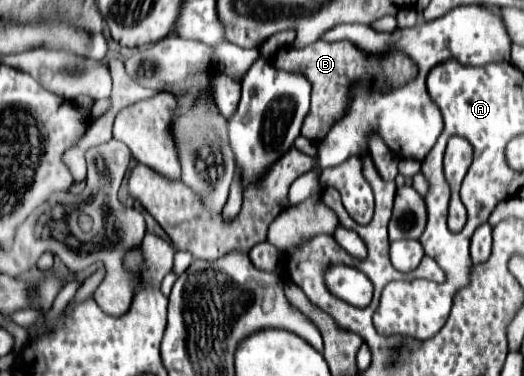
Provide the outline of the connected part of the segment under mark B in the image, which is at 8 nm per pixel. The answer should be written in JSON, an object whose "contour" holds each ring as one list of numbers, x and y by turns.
{"contour":[[318,41,312,43,304,49,292,49,292,47,282,47,274,57,272,65,284,71,296,71,304,73,310,83,312,83,312,107,310,113,304,119,302,125,302,135,312,139,312,141,322,141,330,129,330,125,344,113,346,109,346,91,350,83,360,83,366,79,372,79,372,71,382,71,382,75,388,77,388,83,392,85,404,85,416,75,416,65,402,53,392,51,384,57,368,57,360,49,356,49,348,41,338,41,338,43,328,43,328,41]]}

